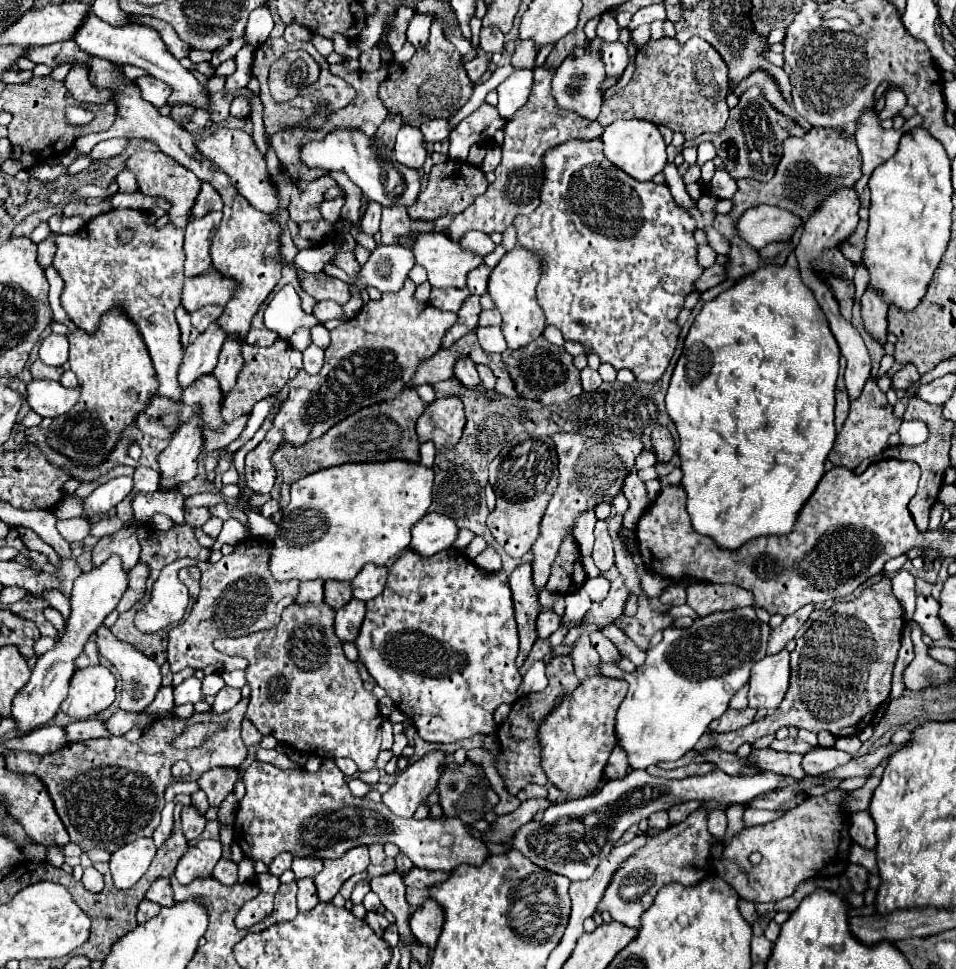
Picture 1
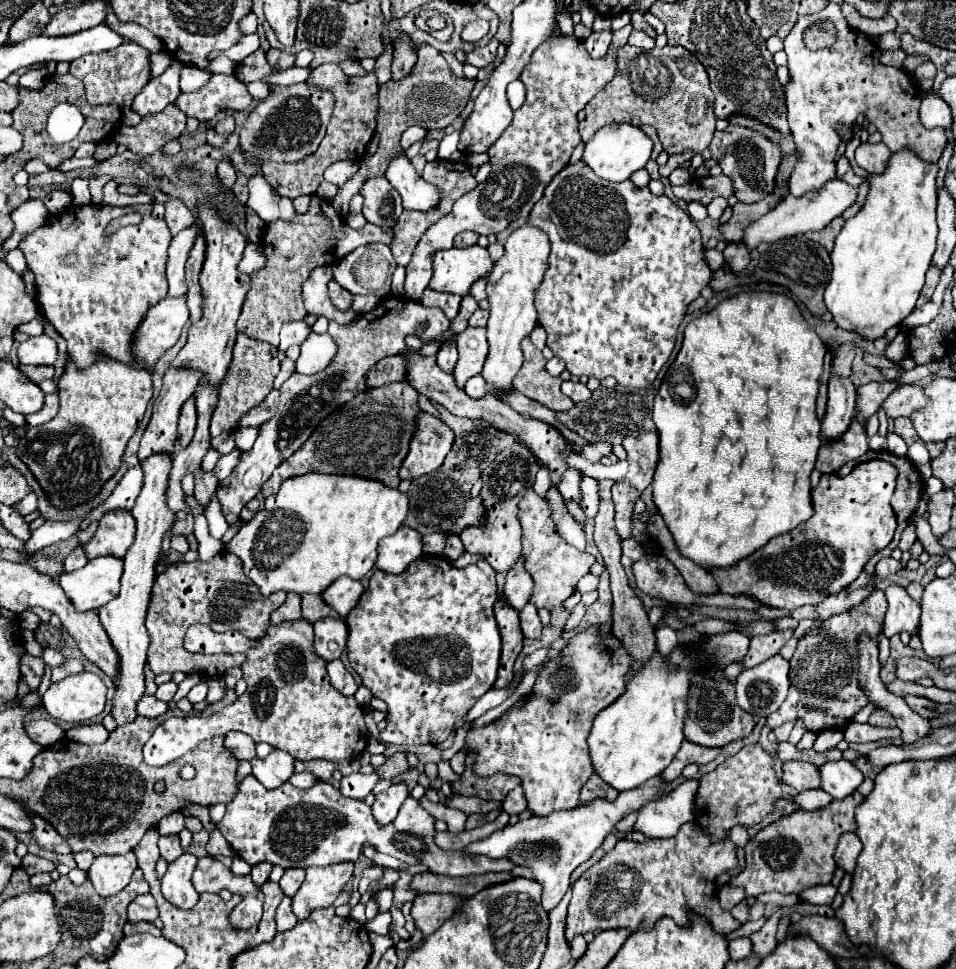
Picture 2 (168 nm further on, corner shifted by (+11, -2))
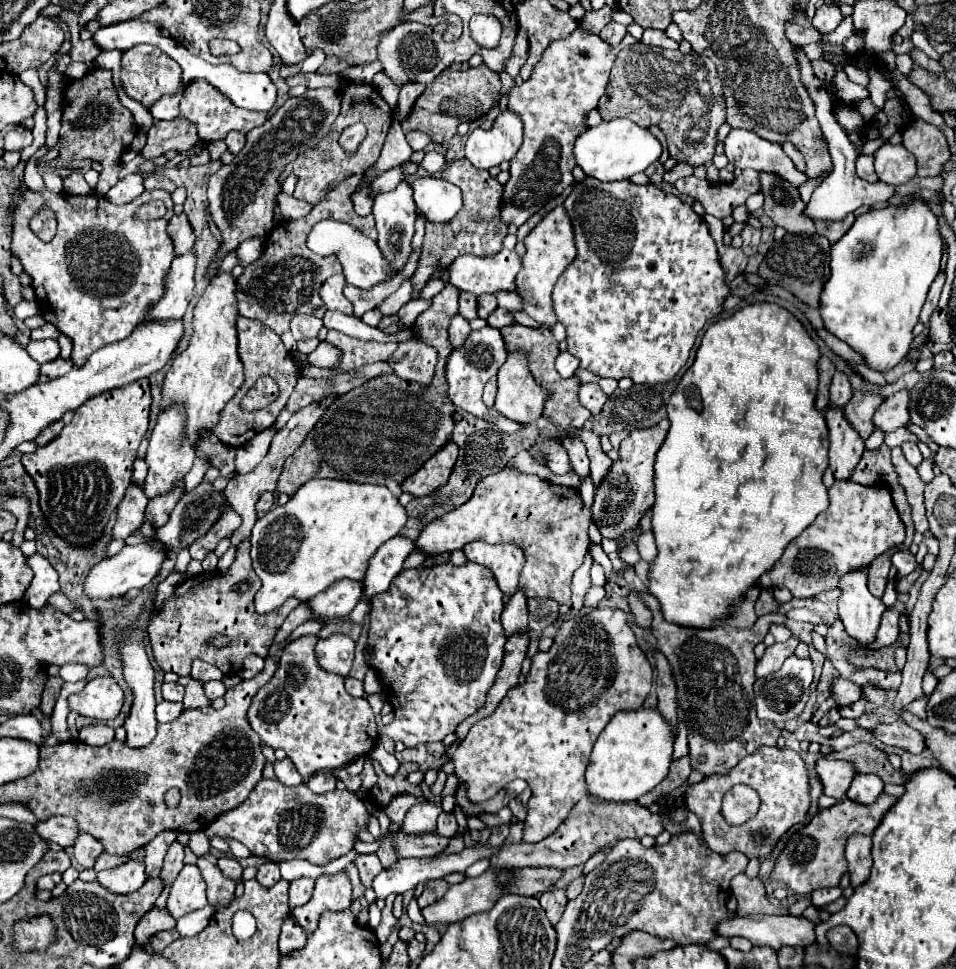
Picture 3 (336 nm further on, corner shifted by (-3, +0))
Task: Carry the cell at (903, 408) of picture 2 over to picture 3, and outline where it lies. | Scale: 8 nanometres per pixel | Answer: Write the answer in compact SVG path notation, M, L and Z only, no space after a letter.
M897 391L891 397L885 399L885 403L875 411L875 427L883 429L883 431L893 431L897 427L903 427L909 423L911 413L909 413L909 401L911 395L909 391Z

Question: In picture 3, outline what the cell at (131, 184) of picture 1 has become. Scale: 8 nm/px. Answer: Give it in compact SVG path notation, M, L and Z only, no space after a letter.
M151 173L151 175L145 175L143 185L145 185L145 189L147 189L147 191L151 191L151 189L165 189L167 193L173 193L173 191L177 189L177 187L175 187L175 183L173 183L169 177L161 175L161 173Z

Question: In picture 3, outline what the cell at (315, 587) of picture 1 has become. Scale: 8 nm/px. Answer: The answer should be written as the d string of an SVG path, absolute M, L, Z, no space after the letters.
M301 603L299 607L295 607L295 609L287 615L285 623L281 625L281 629L279 629L277 635L275 635L275 641L277 641L277 643L285 641L299 625L303 625L303 623L309 621L309 619L313 619L313 611L311 611L309 603Z

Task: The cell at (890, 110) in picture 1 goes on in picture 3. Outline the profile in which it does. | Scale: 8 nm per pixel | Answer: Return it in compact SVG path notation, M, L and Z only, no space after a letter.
M820 176L813 179L810 178L798 188L800 197L805 203L809 202L813 191L820 185L825 177L826 176Z

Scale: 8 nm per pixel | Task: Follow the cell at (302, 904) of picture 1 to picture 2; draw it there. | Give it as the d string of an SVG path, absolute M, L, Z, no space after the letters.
M285 897L281 901L281 905L277 907L277 913L275 913L275 925L277 925L277 933L283 933L283 931L289 931L297 925L297 917L295 913L291 911L291 899Z

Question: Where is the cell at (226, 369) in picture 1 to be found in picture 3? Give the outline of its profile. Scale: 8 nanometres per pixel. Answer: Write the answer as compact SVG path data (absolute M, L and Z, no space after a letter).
M179 479L179 483L175 483L175 487L171 491L167 491L165 495L161 497L155 497L153 501L149 501L147 505L147 519L151 519L157 527L163 527L169 519L169 513L173 511L173 507L181 501L185 493L185 481Z

